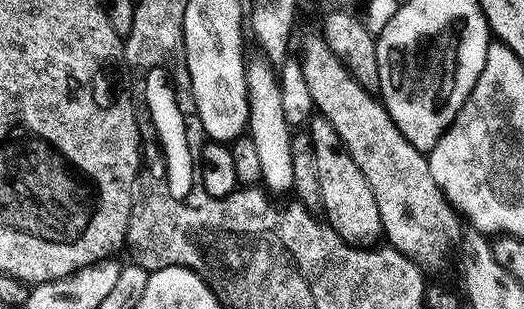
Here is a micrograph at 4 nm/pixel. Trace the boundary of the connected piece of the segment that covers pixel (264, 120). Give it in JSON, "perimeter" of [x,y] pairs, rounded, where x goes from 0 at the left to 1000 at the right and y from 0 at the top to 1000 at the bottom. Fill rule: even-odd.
{"perimeter":[[[502,184],[481,188],[471,207],[471,272],[479,343],[475,447],[490,469],[494,505],[498,505],[500,602],[517,625],[561,621],[559,469],[555,466],[559,414],[552,405],[552,392],[544,392],[544,353],[536,340],[536,294],[527,220]]]}

